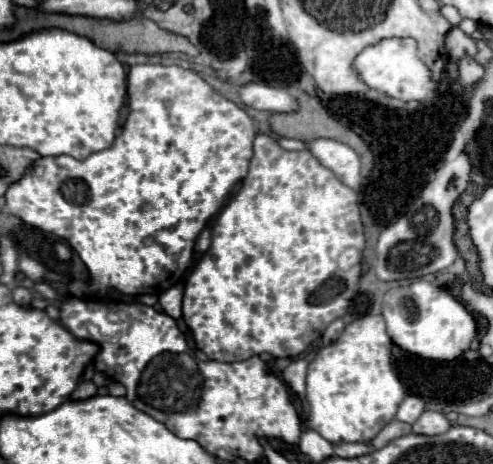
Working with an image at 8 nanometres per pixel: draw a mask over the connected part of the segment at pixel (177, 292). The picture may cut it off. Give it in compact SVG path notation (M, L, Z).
M174 285L174 287L170 287L168 291L164 291L160 295L160 305L174 319L178 319L182 315L182 311L180 311L182 309L182 293L184 293L184 287L182 285Z

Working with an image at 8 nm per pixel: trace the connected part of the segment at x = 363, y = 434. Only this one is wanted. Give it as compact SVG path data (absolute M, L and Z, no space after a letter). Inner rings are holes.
M364 315L344 327L338 341L320 349L306 373L306 401L308 401L308 429L318 431L330 443L342 441L370 441L390 419L394 419L398 405L406 397L406 389L399 379L392 356L392 339L386 333L382 315Z

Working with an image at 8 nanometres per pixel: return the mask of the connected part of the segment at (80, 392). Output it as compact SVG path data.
M82 381L76 391L72 393L72 399L88 399L96 395L96 385L92 381Z

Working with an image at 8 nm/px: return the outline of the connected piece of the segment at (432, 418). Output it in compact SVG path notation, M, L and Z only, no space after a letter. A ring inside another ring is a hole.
M424 411L412 425L412 433L418 435L440 435L450 429L450 421L438 411Z

